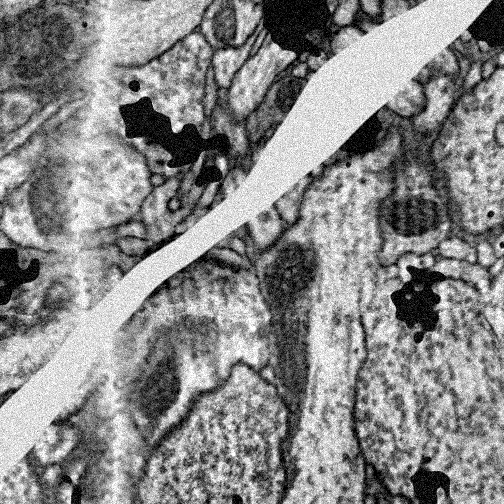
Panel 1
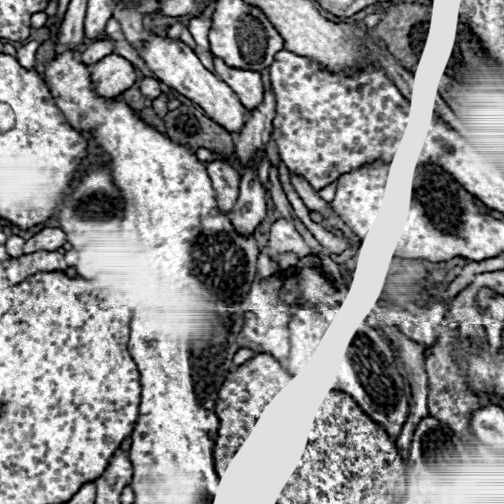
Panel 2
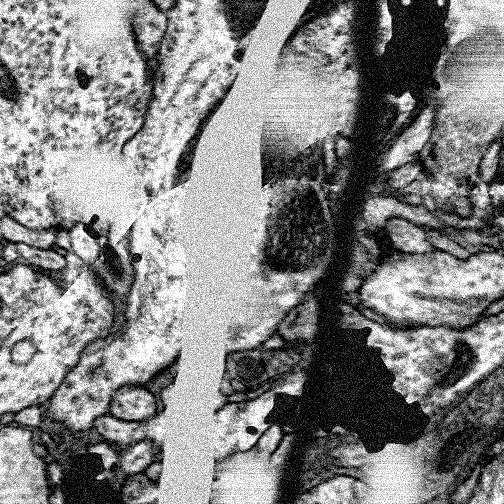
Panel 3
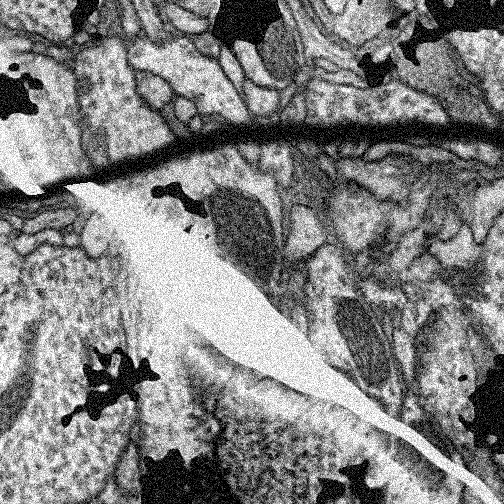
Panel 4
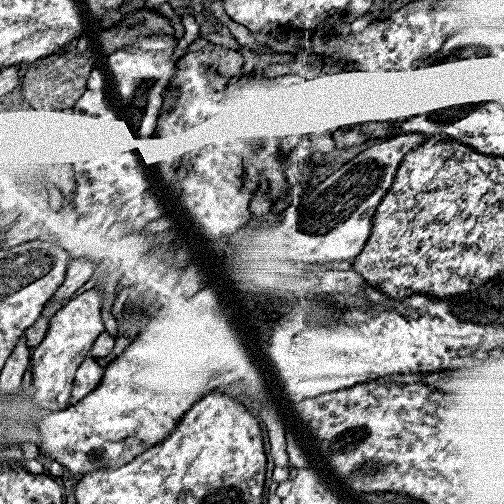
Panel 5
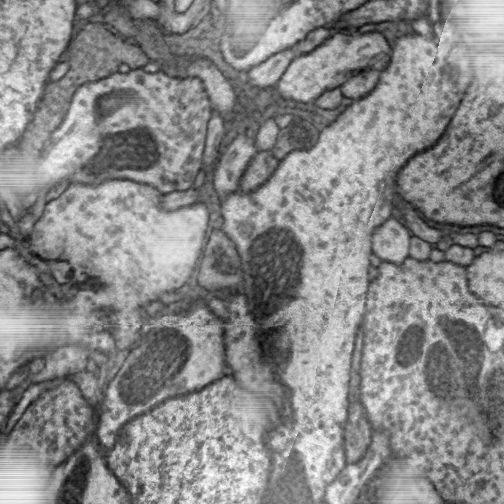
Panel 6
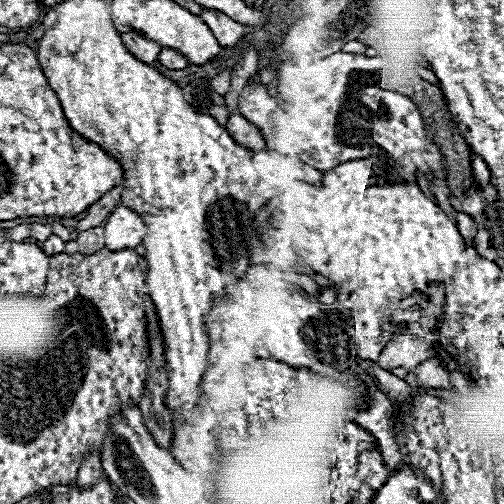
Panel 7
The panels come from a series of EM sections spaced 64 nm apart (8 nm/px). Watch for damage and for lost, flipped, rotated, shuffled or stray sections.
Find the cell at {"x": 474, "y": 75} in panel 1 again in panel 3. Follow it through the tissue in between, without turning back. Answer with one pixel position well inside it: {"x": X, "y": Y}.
{"x": 29, "y": 415}

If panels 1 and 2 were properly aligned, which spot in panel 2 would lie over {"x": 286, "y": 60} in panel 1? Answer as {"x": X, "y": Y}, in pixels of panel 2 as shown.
{"x": 182, "y": 91}

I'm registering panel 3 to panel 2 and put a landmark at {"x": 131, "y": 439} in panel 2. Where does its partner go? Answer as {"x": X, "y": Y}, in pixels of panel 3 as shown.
{"x": 156, "y": 62}

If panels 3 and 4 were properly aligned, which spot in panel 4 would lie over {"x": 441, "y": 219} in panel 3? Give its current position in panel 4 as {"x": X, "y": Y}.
{"x": 436, "y": 270}

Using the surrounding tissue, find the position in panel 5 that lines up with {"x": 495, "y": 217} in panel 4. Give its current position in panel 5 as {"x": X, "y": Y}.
{"x": 234, "y": 20}

